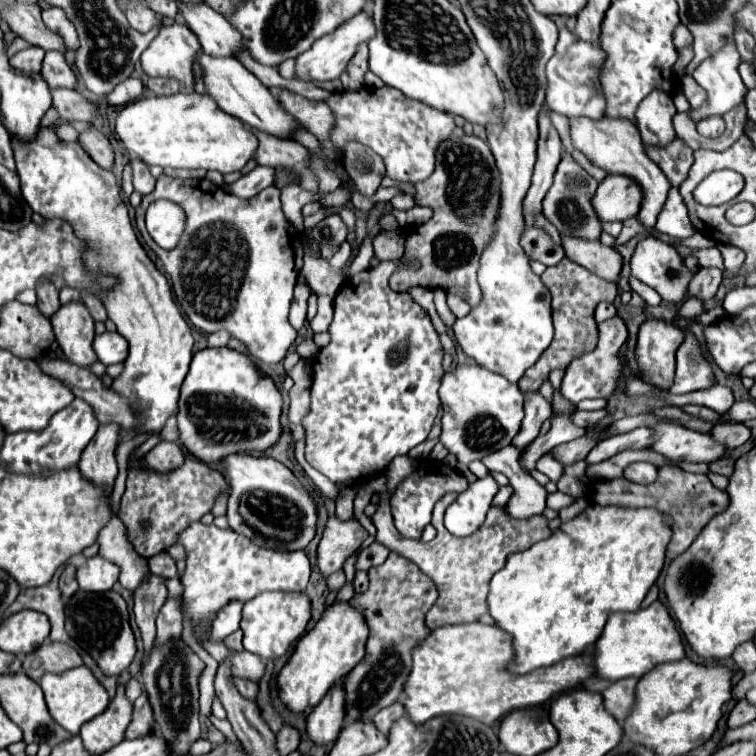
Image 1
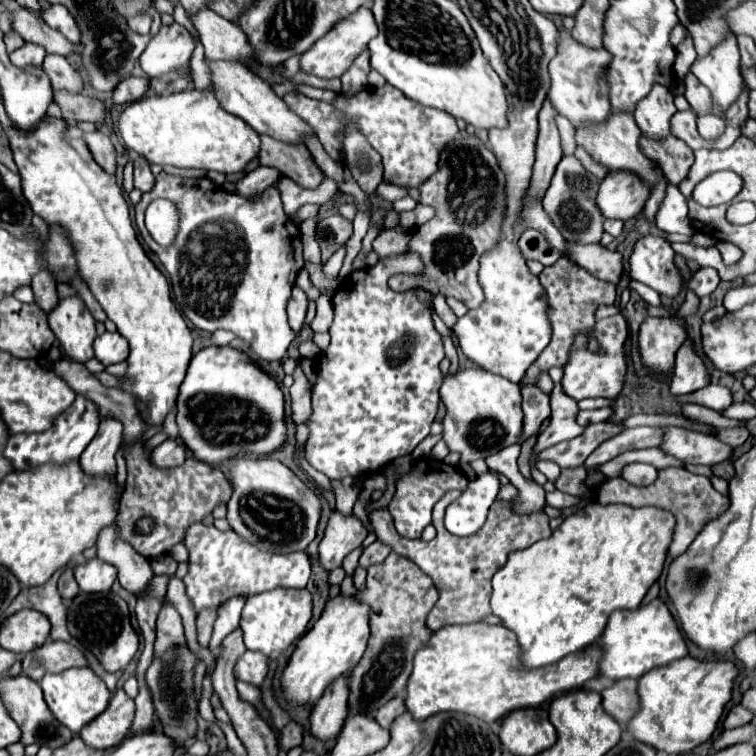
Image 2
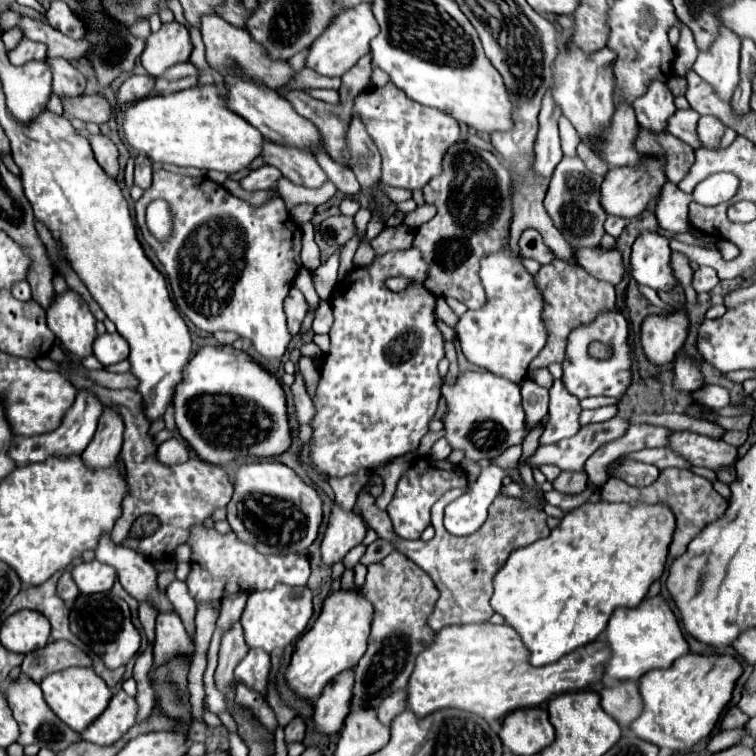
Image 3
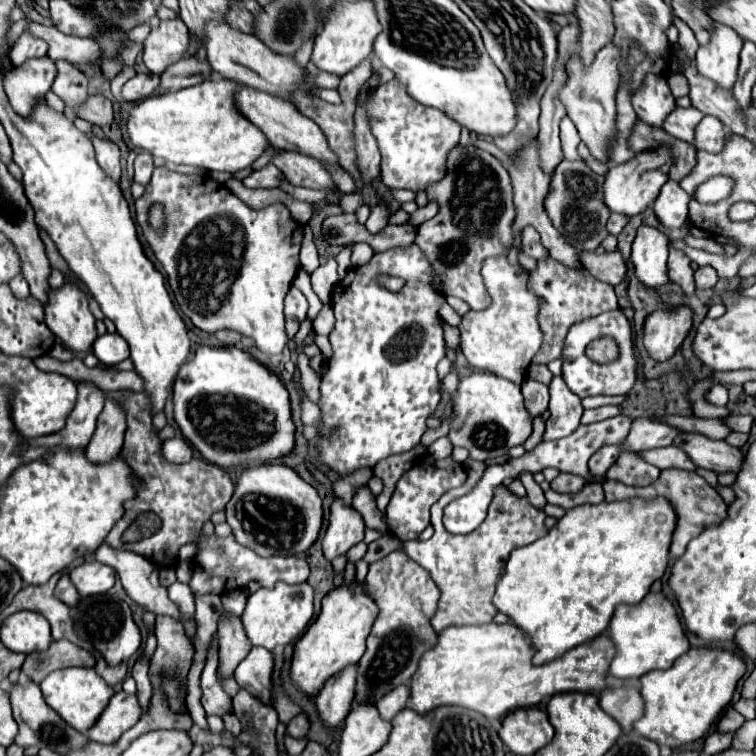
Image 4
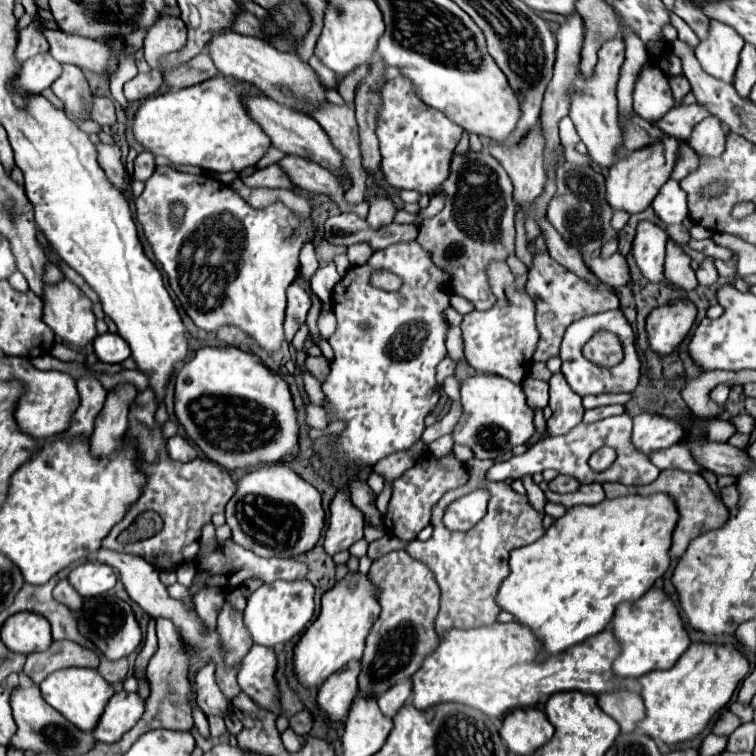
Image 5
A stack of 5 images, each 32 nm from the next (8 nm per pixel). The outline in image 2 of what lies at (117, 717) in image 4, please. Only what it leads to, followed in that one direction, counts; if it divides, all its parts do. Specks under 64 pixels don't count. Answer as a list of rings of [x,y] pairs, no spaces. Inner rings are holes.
[[[122,688],[116,690],[108,708],[82,728],[80,738],[92,748],[112,748],[124,740],[134,720],[134,700]]]

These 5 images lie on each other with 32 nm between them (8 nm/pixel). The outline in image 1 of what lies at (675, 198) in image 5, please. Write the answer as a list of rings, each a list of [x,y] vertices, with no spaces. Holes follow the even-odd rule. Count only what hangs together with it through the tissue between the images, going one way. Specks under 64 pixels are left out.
[[[672,186],[672,192],[668,192],[668,200],[664,202],[664,208],[660,210],[656,230],[670,234],[670,236],[678,236],[678,238],[688,238],[696,232],[688,218],[686,204],[684,204],[678,188],[674,188],[674,186]]]

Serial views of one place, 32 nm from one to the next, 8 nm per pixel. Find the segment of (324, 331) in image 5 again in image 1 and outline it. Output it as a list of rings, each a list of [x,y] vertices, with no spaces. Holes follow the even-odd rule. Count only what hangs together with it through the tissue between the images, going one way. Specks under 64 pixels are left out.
[[[318,296],[318,312],[314,320],[310,322],[310,328],[314,332],[326,332],[332,322],[332,298],[330,296]]]

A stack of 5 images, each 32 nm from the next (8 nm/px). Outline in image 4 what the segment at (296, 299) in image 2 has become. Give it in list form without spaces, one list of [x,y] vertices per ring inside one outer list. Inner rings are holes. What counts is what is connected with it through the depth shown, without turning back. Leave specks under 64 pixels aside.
[[[292,286],[288,290],[286,310],[284,312],[286,312],[286,332],[288,332],[288,338],[292,340],[294,334],[298,332],[300,324],[304,322],[306,312],[308,312],[308,300],[306,300],[306,296],[296,286]]]

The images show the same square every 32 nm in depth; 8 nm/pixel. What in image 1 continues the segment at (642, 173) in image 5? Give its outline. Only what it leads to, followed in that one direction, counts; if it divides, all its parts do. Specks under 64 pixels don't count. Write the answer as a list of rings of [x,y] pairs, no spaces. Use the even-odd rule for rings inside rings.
[[[606,176],[592,200],[602,222],[626,220],[640,212],[644,190],[628,176]]]

